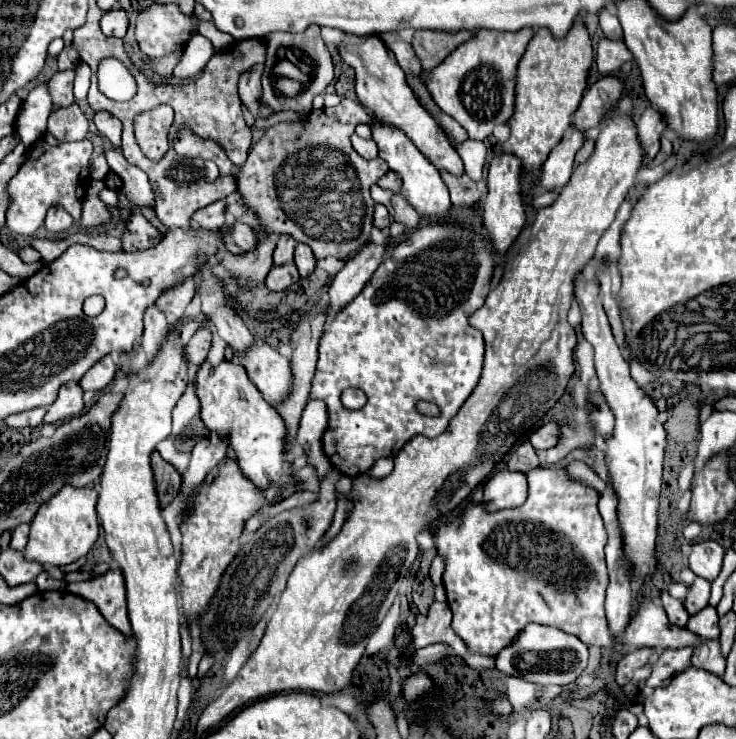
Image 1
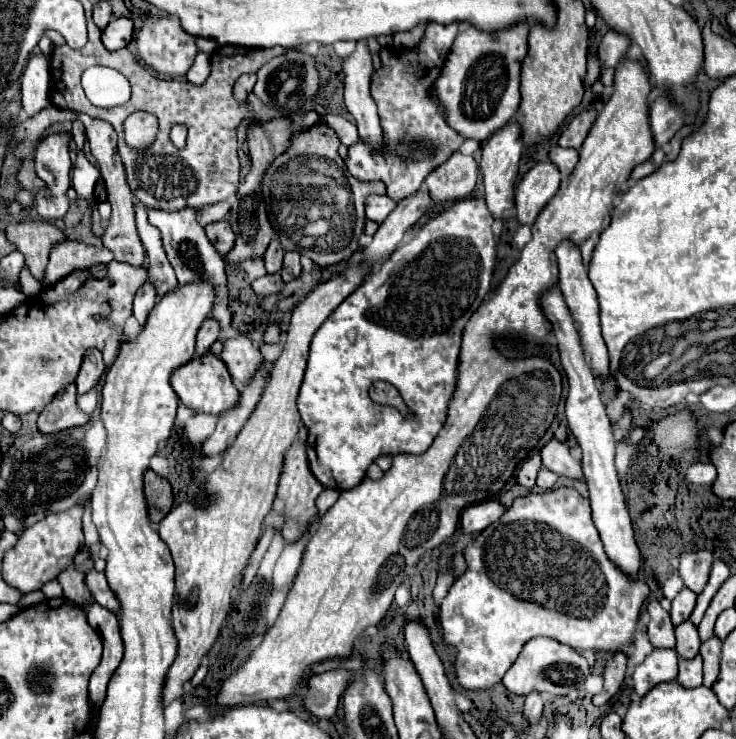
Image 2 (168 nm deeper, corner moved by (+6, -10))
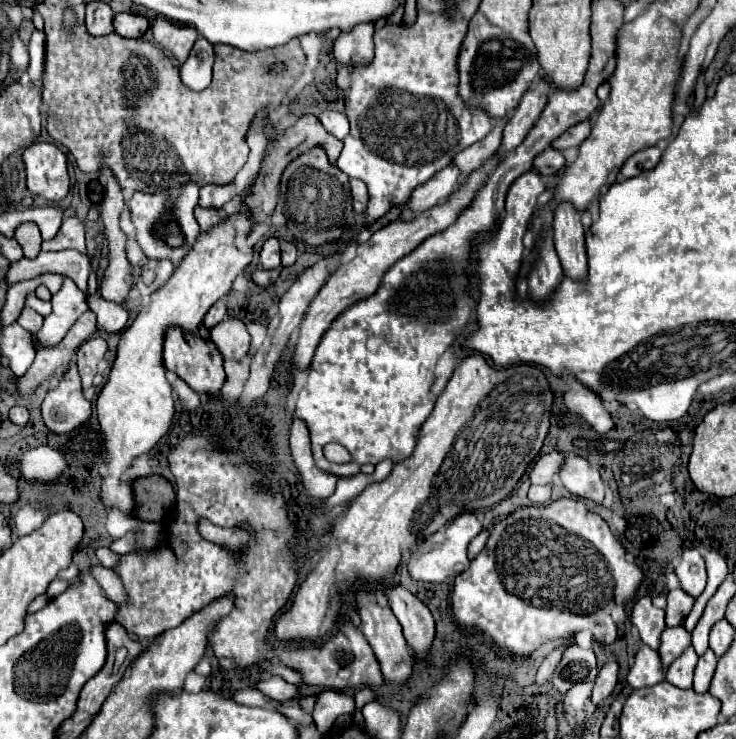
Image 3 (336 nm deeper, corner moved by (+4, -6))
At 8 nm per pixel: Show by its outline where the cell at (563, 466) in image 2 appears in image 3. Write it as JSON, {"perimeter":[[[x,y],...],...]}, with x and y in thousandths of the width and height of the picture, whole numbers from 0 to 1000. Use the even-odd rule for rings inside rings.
{"perimeter":[[[768,614],[768,625],[760,633],[760,647],[776,668],[787,674],[800,674],[811,682],[819,679],[819,671],[822,671],[819,650],[814,639],[803,633],[795,620]]]}

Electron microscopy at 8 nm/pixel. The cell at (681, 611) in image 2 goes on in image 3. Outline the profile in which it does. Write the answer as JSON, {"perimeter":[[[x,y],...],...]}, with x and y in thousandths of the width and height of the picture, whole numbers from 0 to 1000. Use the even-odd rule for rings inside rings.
{"perimeter":[[[925,796],[906,801],[906,823],[904,823],[906,847],[928,844],[933,831],[942,823],[942,815],[944,815],[944,809],[939,804],[933,804],[931,798],[925,798]]]}

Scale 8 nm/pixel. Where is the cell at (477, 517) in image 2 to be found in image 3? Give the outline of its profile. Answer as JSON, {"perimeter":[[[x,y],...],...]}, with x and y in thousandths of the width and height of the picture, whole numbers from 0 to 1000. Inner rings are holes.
{"perimeter":[[[629,693],[618,704],[613,704],[602,720],[591,720],[583,725],[575,736],[567,739],[561,755],[556,758],[556,777],[564,785],[575,788],[605,788],[610,782],[624,779],[637,769],[637,755],[635,755],[635,736],[654,720],[654,706],[645,696]]]}

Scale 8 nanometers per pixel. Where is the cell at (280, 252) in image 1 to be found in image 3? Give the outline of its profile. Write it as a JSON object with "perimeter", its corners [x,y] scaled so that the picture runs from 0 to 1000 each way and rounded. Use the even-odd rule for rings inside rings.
{"perimeter":[[[376,322],[360,325],[360,330],[355,336],[355,357],[357,357],[357,363],[379,363],[382,360],[382,341],[379,341]]]}

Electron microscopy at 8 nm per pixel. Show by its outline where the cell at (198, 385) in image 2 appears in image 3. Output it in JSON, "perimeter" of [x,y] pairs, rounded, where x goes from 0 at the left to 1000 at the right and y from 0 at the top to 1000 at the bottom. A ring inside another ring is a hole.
{"perimeter":[[[230,447],[224,452],[224,471],[221,471],[221,490],[224,498],[238,503],[249,517],[254,517],[257,525],[262,525],[270,533],[295,533],[306,520],[306,503],[303,503],[303,484],[289,468],[287,460],[276,460],[268,452],[251,452],[246,447]]]}

